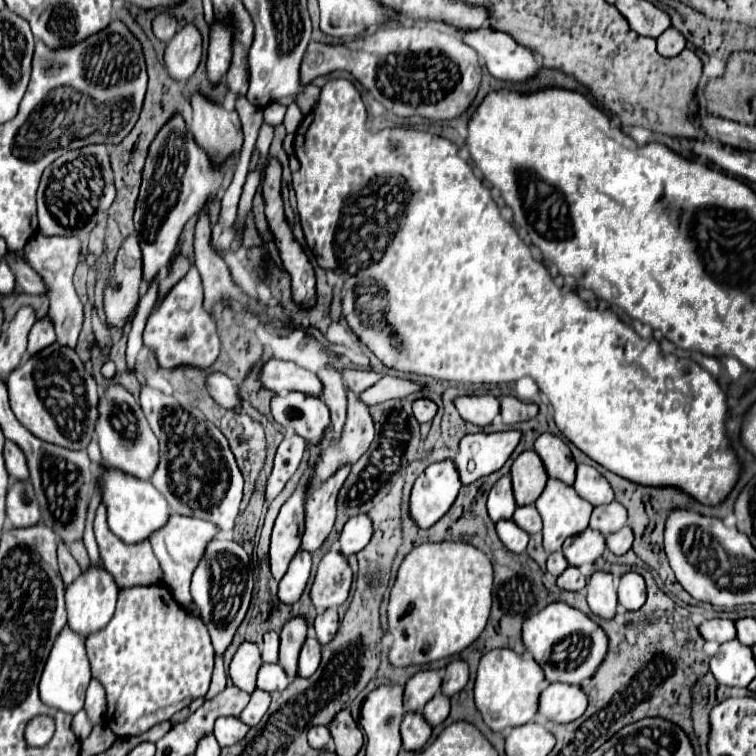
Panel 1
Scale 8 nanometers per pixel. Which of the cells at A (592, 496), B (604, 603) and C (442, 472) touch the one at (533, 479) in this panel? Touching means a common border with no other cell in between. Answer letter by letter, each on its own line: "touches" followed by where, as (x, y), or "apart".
A: apart
B: apart
C: apart

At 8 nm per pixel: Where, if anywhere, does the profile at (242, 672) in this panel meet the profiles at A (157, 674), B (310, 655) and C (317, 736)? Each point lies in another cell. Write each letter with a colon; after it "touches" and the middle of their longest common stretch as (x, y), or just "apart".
A: apart
B: apart
C: apart

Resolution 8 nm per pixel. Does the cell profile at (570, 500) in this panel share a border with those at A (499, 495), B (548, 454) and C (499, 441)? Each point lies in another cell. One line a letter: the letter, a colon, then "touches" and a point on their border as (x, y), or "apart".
A: apart
B: touches (562, 481)
C: apart

